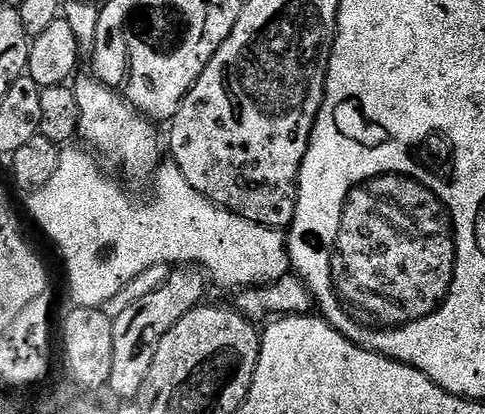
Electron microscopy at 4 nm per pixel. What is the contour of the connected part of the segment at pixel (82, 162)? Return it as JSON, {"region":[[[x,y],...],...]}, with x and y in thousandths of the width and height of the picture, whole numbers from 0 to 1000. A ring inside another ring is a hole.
{"region":[[[126,357],[120,403],[111,411],[103,442],[64,469],[56,486],[68,529],[82,541],[85,558],[115,589],[115,601],[132,628],[132,650],[140,657],[140,708],[148,715],[151,739],[167,746],[212,742],[280,667],[320,638],[353,645],[402,640],[435,676],[439,669],[449,686],[480,703],[557,688],[563,679],[596,667],[592,570],[579,556],[551,553],[546,543],[499,529],[499,519],[482,519],[472,505],[443,495],[439,486],[400,461],[400,452],[384,442],[384,423],[367,413],[361,389],[340,386],[322,411],[322,469],[313,486],[272,486],[270,471],[254,457],[258,449],[245,435],[229,437],[198,401],[200,382],[188,367],[171,357],[148,357]]]}

